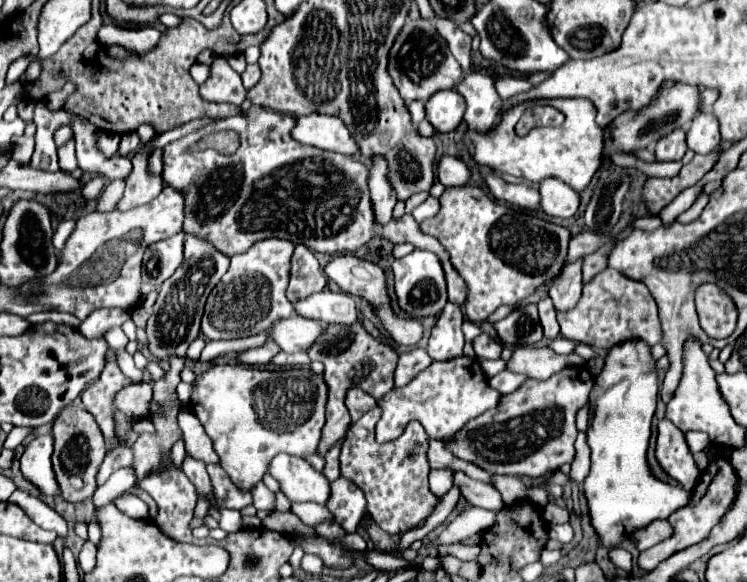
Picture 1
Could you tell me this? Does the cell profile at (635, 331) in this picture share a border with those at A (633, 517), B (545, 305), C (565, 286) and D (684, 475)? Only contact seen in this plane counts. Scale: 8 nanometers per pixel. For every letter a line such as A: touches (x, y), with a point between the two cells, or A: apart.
A: touches (627, 340)
B: touches (558, 322)
C: touches (575, 304)
D: apart

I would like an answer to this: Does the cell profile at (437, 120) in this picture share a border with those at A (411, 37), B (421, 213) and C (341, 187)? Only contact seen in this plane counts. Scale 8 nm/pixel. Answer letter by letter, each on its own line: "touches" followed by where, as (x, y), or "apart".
A: touches (439, 91)
B: apart
C: apart

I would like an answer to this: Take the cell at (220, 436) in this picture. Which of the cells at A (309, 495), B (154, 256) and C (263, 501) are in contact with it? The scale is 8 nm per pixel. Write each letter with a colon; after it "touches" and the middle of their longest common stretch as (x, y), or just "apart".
A: touches (285, 453)
B: apart
C: touches (254, 485)

